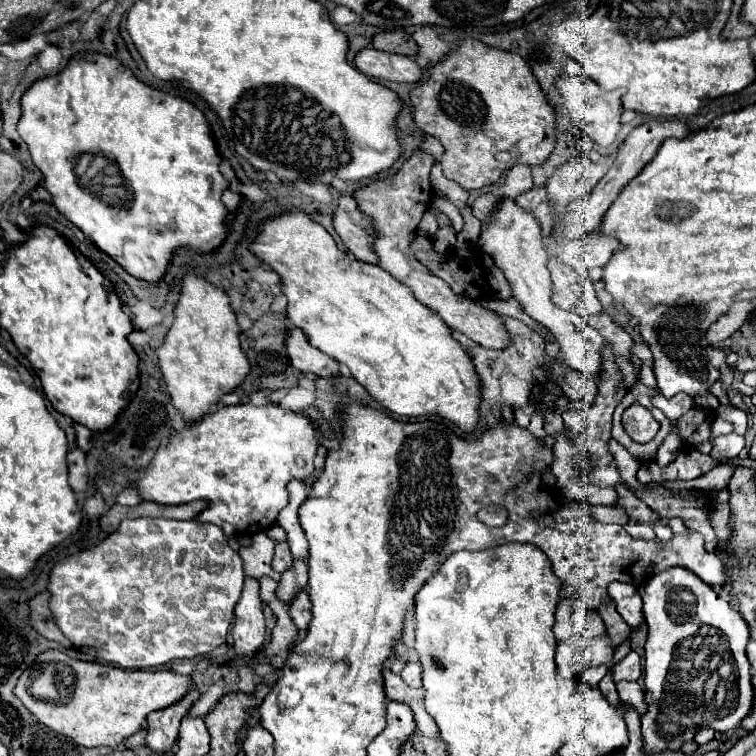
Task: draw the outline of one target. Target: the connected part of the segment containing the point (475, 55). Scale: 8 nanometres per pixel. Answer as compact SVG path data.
M464 40L452 54L448 54L442 62L438 62L436 66L430 68L430 78L426 80L426 84L414 88L410 92L410 100L412 100L412 114L414 114L414 122L418 124L418 128L422 128L426 134L438 138L444 146L444 156L442 156L442 172L448 180L454 180L458 182L464 190L476 190L476 188L484 188L484 186L490 186L494 182L498 182L500 174L510 170L512 166L516 164L526 164L526 166L536 166L536 164L542 164L544 160L548 160L548 156L554 152L554 144L556 144L556 110L554 106L548 102L548 96L542 92L538 80L534 78L532 70L528 68L528 64L518 56L518 54L512 54L512 52L504 52L504 50L498 50L498 48L492 48L492 46L486 46L478 40Z

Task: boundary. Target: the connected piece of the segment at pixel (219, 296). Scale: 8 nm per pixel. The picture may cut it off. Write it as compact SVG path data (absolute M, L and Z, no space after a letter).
M192 272L186 274L174 314L176 320L164 346L158 348L158 358L174 408L188 424L194 424L212 406L220 404L224 394L244 382L248 376L248 358L240 346L240 328L230 308L230 298L210 282L196 278Z

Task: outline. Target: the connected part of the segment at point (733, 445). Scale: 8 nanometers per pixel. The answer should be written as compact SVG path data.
M738 434L718 436L718 438L714 438L714 448L712 448L710 456L712 456L714 460L736 458L742 448L744 448L744 436L738 436Z

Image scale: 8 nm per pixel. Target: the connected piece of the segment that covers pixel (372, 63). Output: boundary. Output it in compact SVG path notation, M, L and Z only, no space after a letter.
M364 48L356 56L356 68L370 78L384 78L392 82L414 84L422 78L422 70L412 58L390 54L390 52L380 52L374 48Z

